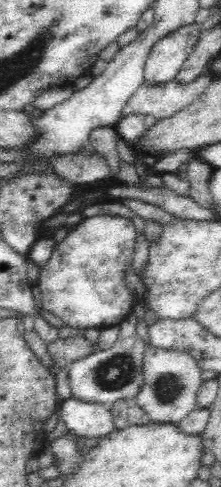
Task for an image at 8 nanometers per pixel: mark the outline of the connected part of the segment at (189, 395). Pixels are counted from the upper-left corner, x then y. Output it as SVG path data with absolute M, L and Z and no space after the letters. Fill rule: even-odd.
M145 346L143 352L143 384L135 394L133 404L143 409L151 423L178 423L200 408L197 404L198 388L205 382L203 369L188 352L174 348Z

